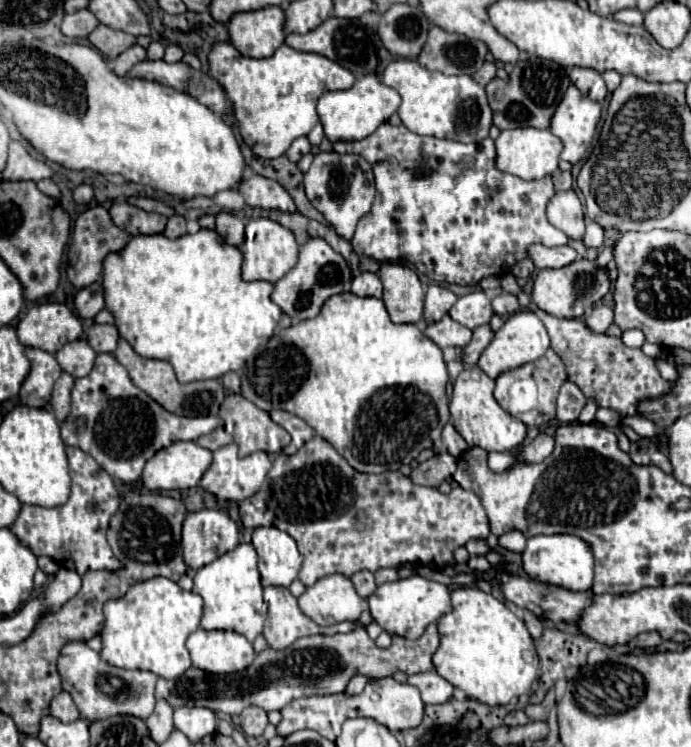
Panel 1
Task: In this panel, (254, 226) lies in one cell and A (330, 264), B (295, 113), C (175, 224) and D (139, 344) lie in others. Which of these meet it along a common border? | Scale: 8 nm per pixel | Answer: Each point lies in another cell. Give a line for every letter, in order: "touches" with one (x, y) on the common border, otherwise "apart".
A: touches (292, 268)
B: apart
C: apart
D: touches (241, 271)

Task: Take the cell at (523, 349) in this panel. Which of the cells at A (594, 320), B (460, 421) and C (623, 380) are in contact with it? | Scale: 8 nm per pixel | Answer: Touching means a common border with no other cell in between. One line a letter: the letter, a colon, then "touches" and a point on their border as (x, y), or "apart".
A: apart
B: touches (484, 372)
C: touches (539, 318)

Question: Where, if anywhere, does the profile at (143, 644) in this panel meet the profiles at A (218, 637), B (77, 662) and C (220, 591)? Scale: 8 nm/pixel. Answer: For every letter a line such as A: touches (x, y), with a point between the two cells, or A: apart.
A: touches (188, 649)
B: touches (126, 668)
C: touches (203, 605)

